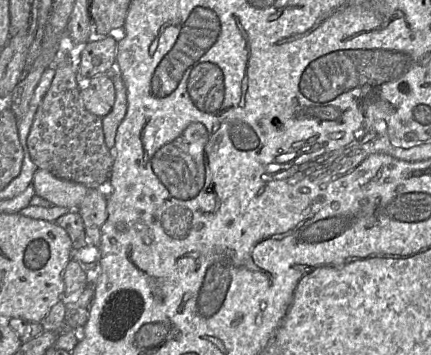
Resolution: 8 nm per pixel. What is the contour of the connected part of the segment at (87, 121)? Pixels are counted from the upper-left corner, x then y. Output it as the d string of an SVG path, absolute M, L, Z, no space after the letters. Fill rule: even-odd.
M66 33L62 40L62 48L66 48L70 51L70 54L64 58L64 54L61 57L59 50L57 52L57 69L51 85L36 112L27 138L28 151L38 169L47 170L58 178L83 184L89 189L105 187L108 191L114 151L109 149L105 143L102 118L89 112L81 99L81 88L77 81L79 60L77 52L74 53L74 48Z

